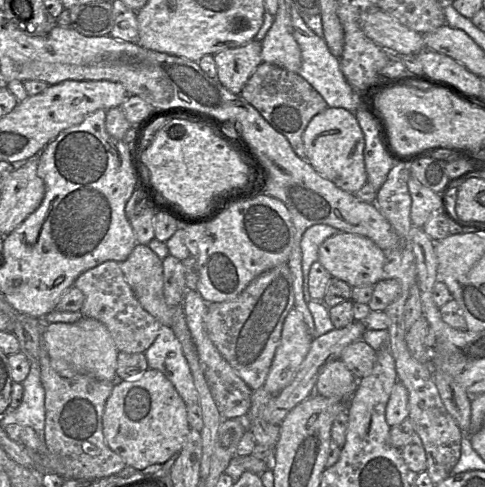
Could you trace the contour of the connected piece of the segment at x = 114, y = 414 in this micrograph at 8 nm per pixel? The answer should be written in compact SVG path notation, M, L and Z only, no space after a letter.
M147 369L135 379L115 385L106 401L102 416L103 435L107 446L118 454L128 467L137 470L161 464L175 457L182 449L191 428L187 405L168 378L159 370Z

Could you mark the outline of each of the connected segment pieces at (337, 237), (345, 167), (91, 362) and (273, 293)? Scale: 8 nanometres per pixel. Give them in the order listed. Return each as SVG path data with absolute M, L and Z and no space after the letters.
M337 232L320 245L318 261L332 277L340 279L354 288L375 285L382 280L385 256L384 251L370 239L357 234Z
M327 107L309 121L302 141L306 160L314 170L343 191L355 194L367 182L364 136L355 113L344 108Z
M82 317L75 323L56 322L45 324L42 330L50 364L64 378L86 375L100 381L112 382L116 375L118 349L107 329L100 321Z
M282 263L252 280L234 300L207 303L204 322L211 341L253 391L265 383L285 318L294 307L294 302L292 274L287 263Z

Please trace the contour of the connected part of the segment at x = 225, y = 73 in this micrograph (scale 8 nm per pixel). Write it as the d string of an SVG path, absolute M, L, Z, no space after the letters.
M254 39L240 47L213 55L218 81L230 92L240 95L243 86L262 63L261 42Z

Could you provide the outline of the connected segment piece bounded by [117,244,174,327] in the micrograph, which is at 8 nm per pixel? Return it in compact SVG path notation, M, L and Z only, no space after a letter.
M137 244L125 261L117 263L141 306L161 325L171 327L174 309L165 302L163 294L162 260L147 245Z

